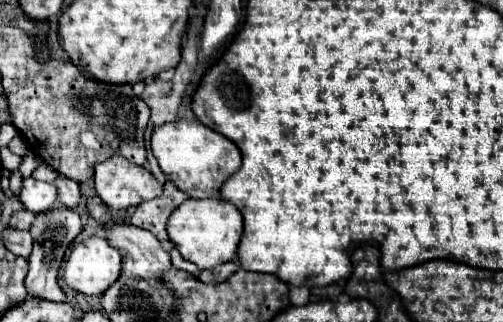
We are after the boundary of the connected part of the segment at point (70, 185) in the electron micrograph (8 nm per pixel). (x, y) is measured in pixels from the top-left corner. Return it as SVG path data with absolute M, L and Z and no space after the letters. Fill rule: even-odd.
M58 174L56 188L58 188L58 200L66 208L76 208L78 206L78 202L80 202L80 186L74 180Z

